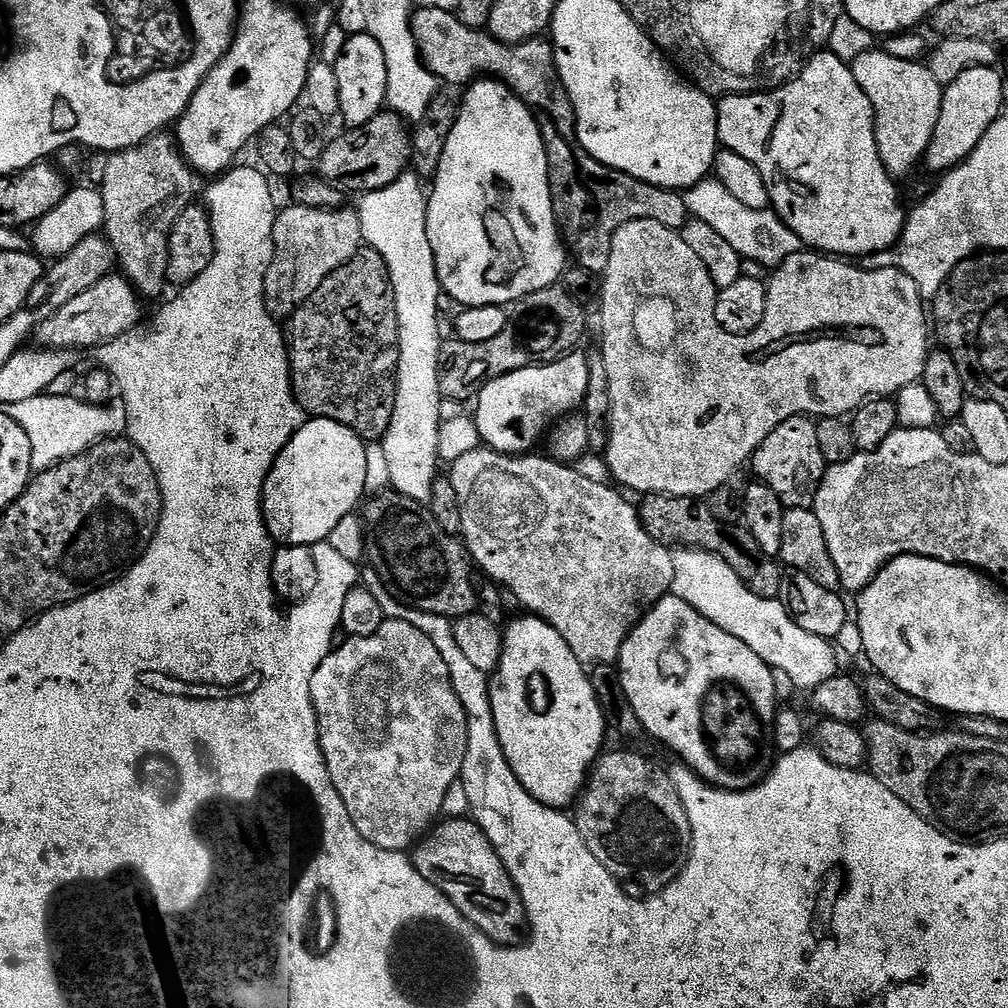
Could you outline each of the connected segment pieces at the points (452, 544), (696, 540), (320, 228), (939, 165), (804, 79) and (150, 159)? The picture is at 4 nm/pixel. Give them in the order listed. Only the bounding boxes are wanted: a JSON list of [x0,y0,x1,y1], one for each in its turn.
[[362,490,478,622],[638,494,781,600],[264,206,362,318],[922,67,1006,174],[716,50,906,258],[98,134,198,297]]

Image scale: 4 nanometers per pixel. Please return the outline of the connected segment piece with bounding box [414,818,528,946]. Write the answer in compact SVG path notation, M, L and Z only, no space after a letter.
M448 818L443 822L445 824L437 823L434 831L415 845L416 871L432 883L433 889L443 895L464 920L486 934L492 943L519 945L526 936L528 915L518 894L518 886L514 886L490 838L486 838L471 818Z

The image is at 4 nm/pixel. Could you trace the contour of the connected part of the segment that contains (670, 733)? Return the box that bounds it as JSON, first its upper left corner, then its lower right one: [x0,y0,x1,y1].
[618,594,778,792]

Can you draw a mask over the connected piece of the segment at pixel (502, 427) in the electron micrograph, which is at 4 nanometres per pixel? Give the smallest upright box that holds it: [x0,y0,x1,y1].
[474,350,589,456]

